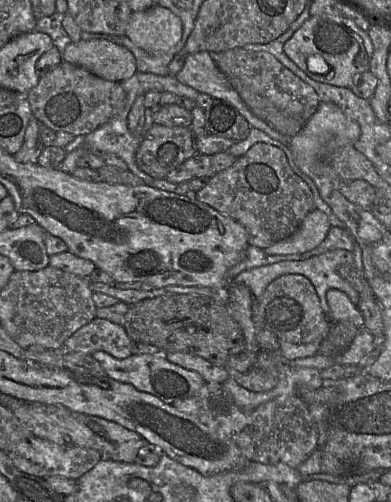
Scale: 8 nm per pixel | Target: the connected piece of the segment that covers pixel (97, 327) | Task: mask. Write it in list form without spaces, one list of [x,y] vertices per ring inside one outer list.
[[[96,317],[70,336],[60,349],[90,355],[104,351],[117,359],[125,359],[133,354],[132,345],[124,326]]]

